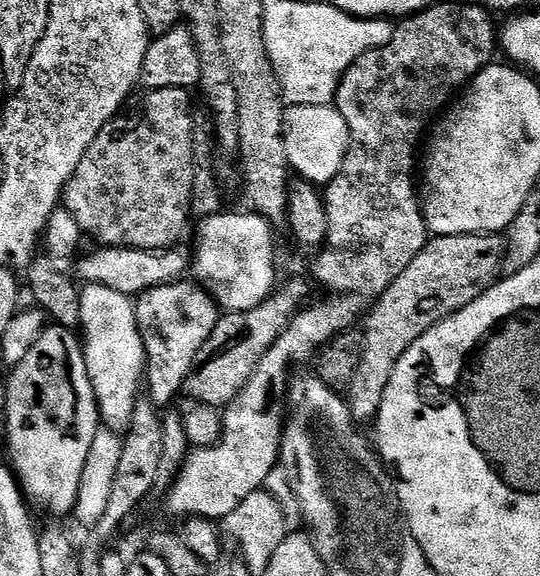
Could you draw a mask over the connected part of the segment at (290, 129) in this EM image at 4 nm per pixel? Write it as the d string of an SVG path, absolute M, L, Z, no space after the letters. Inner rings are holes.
M289 105L283 116L283 134L285 161L301 179L315 186L327 185L338 174L351 142L349 125L333 105Z

